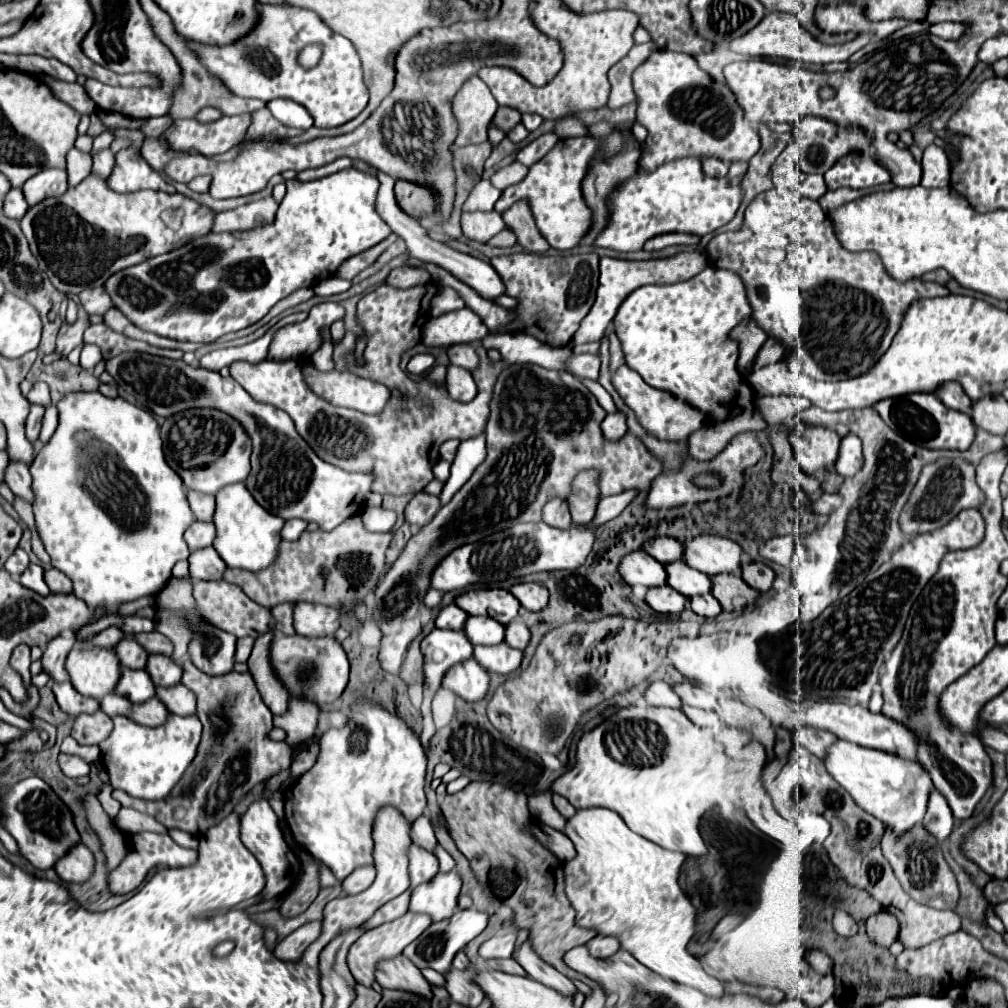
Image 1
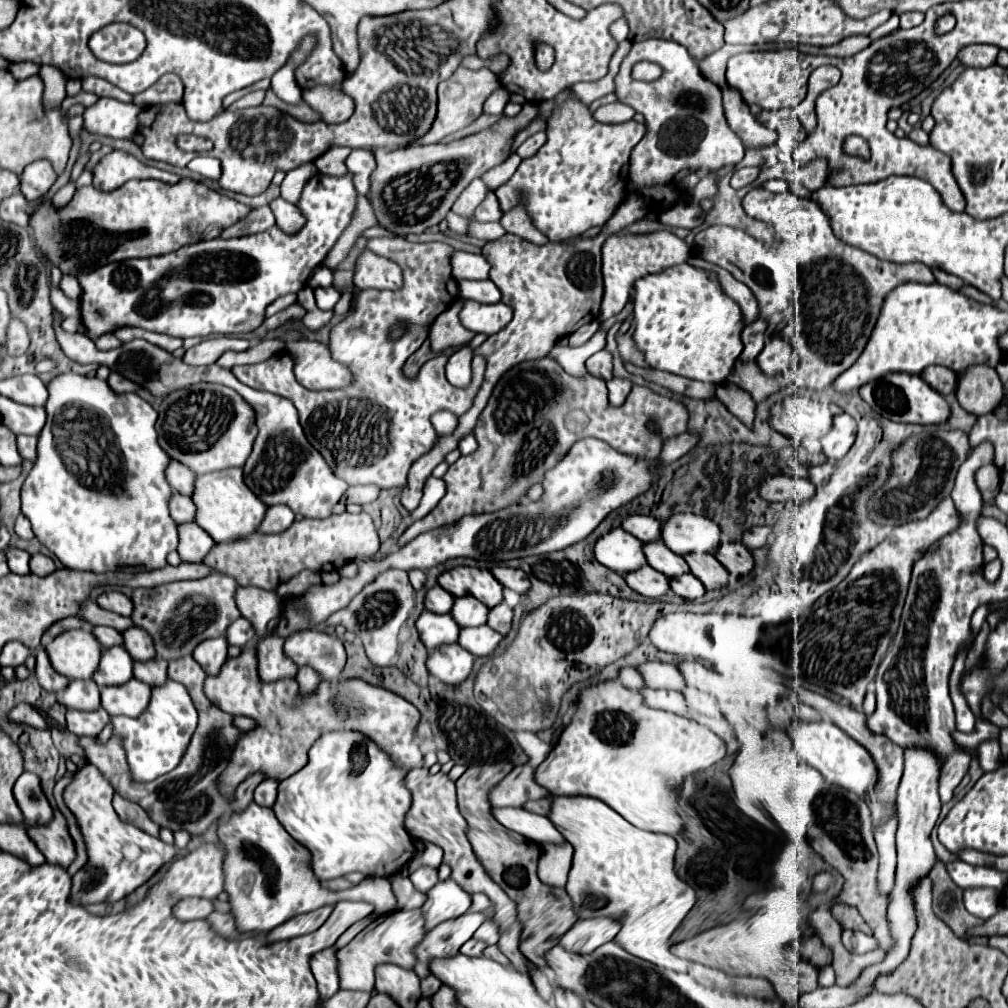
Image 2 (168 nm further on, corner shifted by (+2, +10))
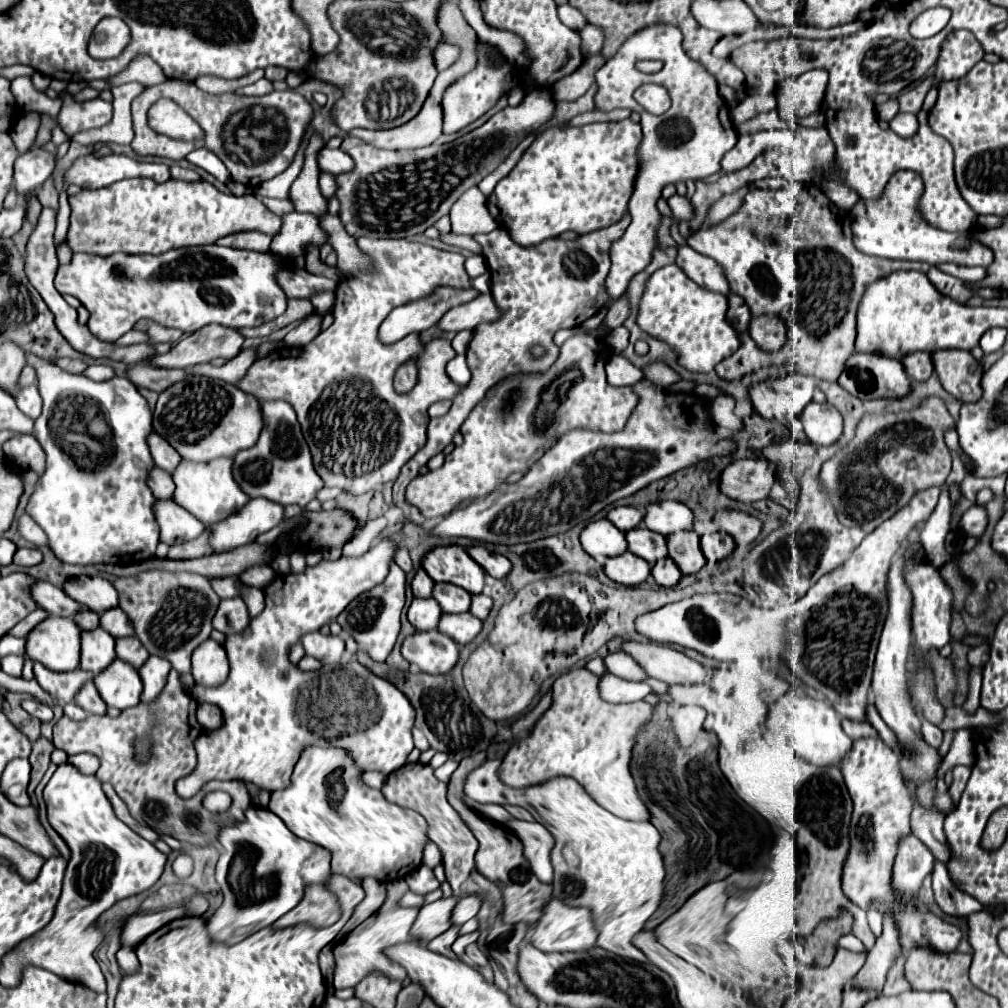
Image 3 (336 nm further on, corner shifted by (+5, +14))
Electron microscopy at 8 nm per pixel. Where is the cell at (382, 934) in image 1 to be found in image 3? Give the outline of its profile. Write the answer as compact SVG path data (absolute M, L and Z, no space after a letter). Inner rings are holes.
M385 903L369 919L365 919L359 927L355 927L351 933L347 933L343 937L343 941L339 941L333 947L333 955L335 955L333 985L335 985L335 989L353 987L355 983L365 979L373 971L379 971L381 975L385 975L393 981L405 981L405 977L407 977L405 971L399 965L395 965L393 961L389 961L381 951L389 945L395 945L395 943L413 941L411 935L409 935L409 929L411 929L411 921L415 921L417 911L419 909L405 909L405 907L399 907L399 905Z

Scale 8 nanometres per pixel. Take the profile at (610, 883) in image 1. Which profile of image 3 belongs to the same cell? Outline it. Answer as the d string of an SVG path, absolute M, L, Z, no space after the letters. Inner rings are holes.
M555 777L523 789L503 787L503 797L499 795L499 801L527 809L533 819L553 835L553 897L571 907L587 907L591 911L593 925L599 933L597 947L623 959L647 961L645 955L631 945L633 935L641 931L647 919L641 919L639 913L639 919L625 919L621 925L621 915L641 909L643 903L663 895L665 867L657 849L661 839L659 831L649 821L627 821L615 817L591 801L585 789L569 777ZM625 925L633 925L633 929L625 929Z

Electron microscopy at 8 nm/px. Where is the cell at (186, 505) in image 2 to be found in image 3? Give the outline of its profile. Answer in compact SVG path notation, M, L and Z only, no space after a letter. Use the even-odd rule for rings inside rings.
M157 465L149 471L149 475L147 475L147 485L149 485L151 493L153 493L157 499L171 499L171 497L173 497L175 483L171 481L171 475L165 473L163 469L159 469Z

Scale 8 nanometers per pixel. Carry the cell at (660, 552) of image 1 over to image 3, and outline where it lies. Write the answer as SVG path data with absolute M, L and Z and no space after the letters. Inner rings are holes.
M613 507L607 515L607 519L617 525L621 531L629 531L629 529L635 529L641 519L643 519L643 513L633 509L633 507Z

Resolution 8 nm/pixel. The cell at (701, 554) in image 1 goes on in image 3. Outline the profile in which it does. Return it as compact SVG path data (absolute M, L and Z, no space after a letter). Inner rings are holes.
M659 501L647 505L643 523L647 529L667 537L675 531L693 529L693 513L679 501Z

